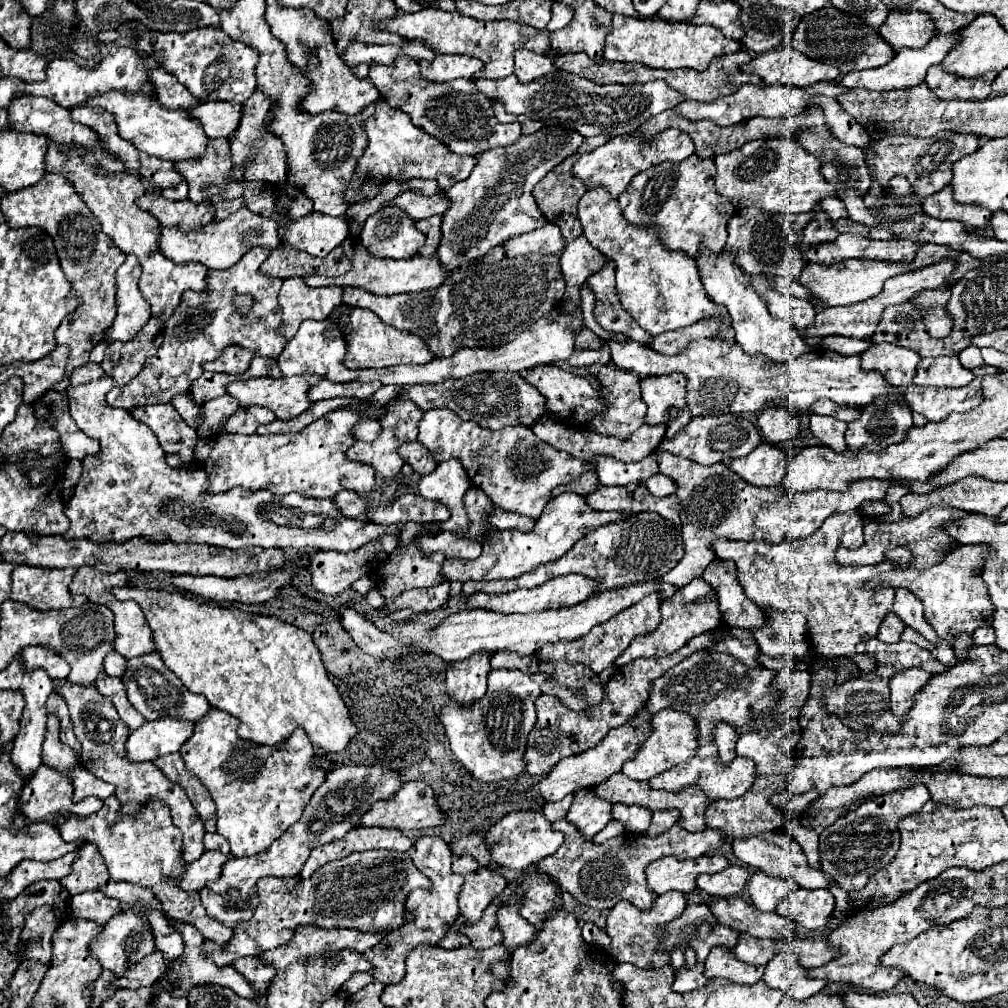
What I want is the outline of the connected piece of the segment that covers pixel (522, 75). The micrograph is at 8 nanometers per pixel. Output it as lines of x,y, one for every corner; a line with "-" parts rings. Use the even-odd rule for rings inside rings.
518,50
514,58
516,58
514,74
518,76
520,82
532,82
554,70
554,58
544,56
544,54
536,54
530,50

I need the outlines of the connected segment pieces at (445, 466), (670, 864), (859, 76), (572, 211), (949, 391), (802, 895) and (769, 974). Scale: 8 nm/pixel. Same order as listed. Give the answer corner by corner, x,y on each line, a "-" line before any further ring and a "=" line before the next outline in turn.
458,460
440,462
440,464
436,466
436,470
434,470
434,472
430,472
430,474
426,474
426,476
422,476
422,478
420,478
420,482
418,482
418,494
420,494
420,496
424,496
424,498
430,498
430,500
442,500
442,504
446,504
446,506
448,506
448,510
452,512
452,518
450,518
448,522
438,522
438,525
437,522
406,523
404,528
402,528
400,544
402,544
402,546
410,544
410,542
412,542
420,532
426,530
426,528
430,530
454,532
454,534
460,534
460,536
462,536
462,534
466,532
466,526
470,526
470,520
468,520
468,516
466,516
466,508
464,508
464,502
462,502
462,498
464,498
464,494
466,494
466,490
468,490
468,488
470,488
470,480
468,480
466,470
462,468
462,464
460,464
=
676,856
658,858
648,864
646,878
650,892
666,894
670,890
692,892
696,888
698,874
714,874
728,868
728,860
724,856
700,856
694,860
680,860
=
946,34
946,36
934,36
922,50
914,50
914,48
902,48
894,60
890,60
888,64
880,66
880,68
870,68
870,70
860,70
860,72
848,72
838,84
846,86
846,88
868,88
868,90
898,90
898,88
910,88
910,86
918,86
924,82
926,78
926,70
932,64
940,64
946,56
946,52
950,52
952,48
958,46
956,36
=
606,136
586,138
586,140
582,142
582,148
578,148
578,152
576,152
574,156
566,158
561,164
552,168
544,177
544,180
541,180
540,184
538,184
538,186
534,188
534,192
532,192
532,194
534,194
534,200
536,200
536,204
538,204
538,208
542,210
542,214
548,216
550,220
556,220
556,224
560,226
566,244
570,244
574,238
578,238
578,236
582,234
582,224
580,224
580,220
578,220
578,210
576,210
576,208
578,208
578,200
580,200
582,194
586,192
586,186
582,184
582,180
575,178
571,174
574,158
578,158
582,152
592,152
594,148
606,144
608,140
610,140
610,138
606,138
=
980,378
962,388
918,388
912,384
906,388
906,402
928,420
942,420
952,412
964,412
982,402
=
798,888
778,904
778,912
808,930
820,930
834,912
834,896
824,888
=
782,952
770,960
764,972
764,982
770,988
782,990
784,994
796,998
796,1000
806,1000
814,994
818,994
828,980
812,978
808,976
808,970
804,970
790,952

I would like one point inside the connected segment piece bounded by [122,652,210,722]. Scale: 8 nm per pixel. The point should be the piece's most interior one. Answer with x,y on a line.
152,689

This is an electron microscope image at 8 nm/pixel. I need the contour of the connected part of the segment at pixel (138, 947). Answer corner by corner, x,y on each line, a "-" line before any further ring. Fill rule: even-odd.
132,908
122,910
118,916
110,918
110,922
104,926
104,930
98,934
98,938
90,944
90,954
102,962
102,968
112,970
116,976
122,976
128,968
132,968
138,960
142,960
144,956
148,956
152,952
156,952
152,928
144,920
144,916
140,916

